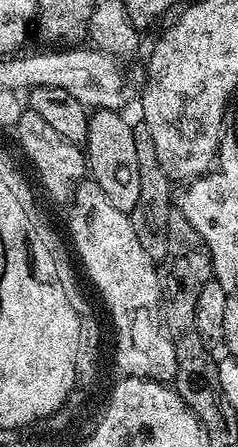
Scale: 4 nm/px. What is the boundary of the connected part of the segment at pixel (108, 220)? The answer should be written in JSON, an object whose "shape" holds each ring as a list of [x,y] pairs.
{"shape":[[[94,181],[80,182],[70,207],[75,251],[115,326],[116,365],[124,376],[170,384],[177,373],[177,353],[161,322],[161,275],[155,272],[156,260],[141,249],[130,214],[114,207]]]}

